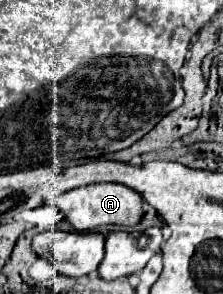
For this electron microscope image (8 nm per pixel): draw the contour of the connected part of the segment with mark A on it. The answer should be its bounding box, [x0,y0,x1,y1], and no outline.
[53,183,143,231]

